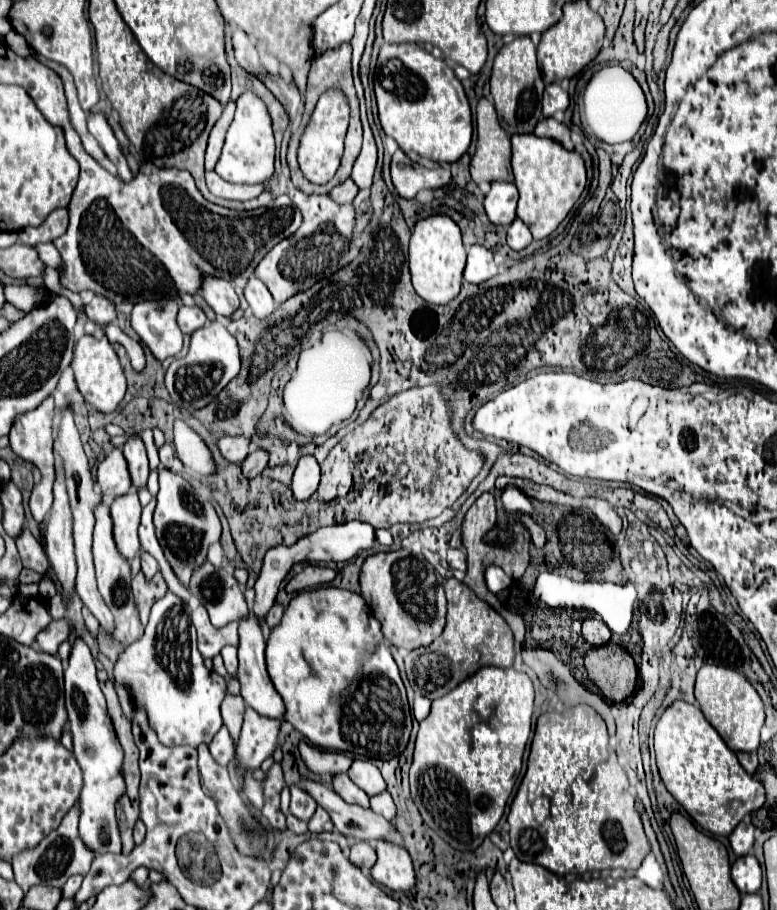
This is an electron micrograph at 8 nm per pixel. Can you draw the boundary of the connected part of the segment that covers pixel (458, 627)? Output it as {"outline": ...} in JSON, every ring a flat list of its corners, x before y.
{"outline":[[448,578,444,590,448,598,448,620,444,632,428,648,416,648,404,658,412,690,430,700,448,694,482,666,510,668,514,662,514,636,506,620,456,578]]}

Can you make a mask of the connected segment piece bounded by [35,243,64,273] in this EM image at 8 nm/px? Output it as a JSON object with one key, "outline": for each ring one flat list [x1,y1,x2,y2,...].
{"outline":[[53,243,38,244,35,246,35,248,38,250,38,256,40,260,42,260,46,266,52,267,60,273,64,264,58,250]]}

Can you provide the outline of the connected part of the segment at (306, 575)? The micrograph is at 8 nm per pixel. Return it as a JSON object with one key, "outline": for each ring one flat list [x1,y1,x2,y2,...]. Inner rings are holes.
{"outline":[[306,566,302,572,298,572,286,586,288,592,298,592,304,588,312,588,318,584,328,584,332,582,336,576,336,572,332,568,326,566]]}

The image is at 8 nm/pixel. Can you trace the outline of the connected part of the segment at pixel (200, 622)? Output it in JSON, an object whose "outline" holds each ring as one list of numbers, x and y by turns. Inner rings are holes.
{"outline":[[198,606,190,620,198,632,198,650,204,658,214,658,226,644,238,644,238,622,230,622,222,628,214,628,208,620,208,612,204,606]]}

